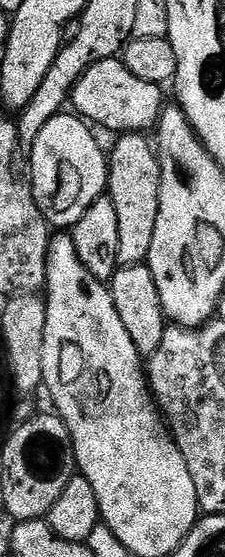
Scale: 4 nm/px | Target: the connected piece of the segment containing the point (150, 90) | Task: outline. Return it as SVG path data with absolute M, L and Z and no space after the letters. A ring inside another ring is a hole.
M114 57L90 66L81 80L77 80L75 91L69 95L69 102L72 107L75 105L74 113L88 123L96 127L105 126L109 130L119 130L120 135L133 134L147 132L150 126L152 129L158 123L159 115L165 109L163 90L164 87L158 82L133 76L127 65Z

